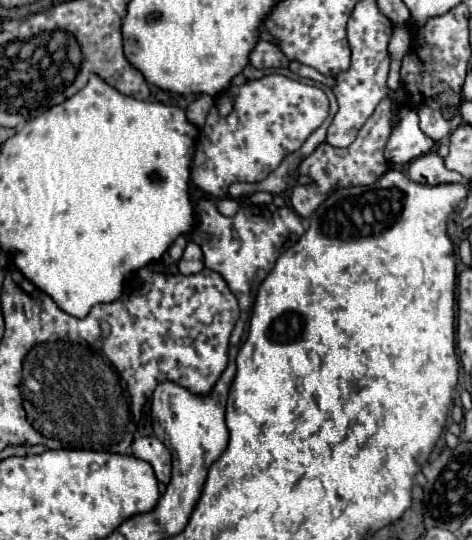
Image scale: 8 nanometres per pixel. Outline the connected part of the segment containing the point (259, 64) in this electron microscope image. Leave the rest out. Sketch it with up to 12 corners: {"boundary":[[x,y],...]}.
{"boundary":[[259,41],[251,53],[257,69],[287,67],[287,57],[273,43]]}

